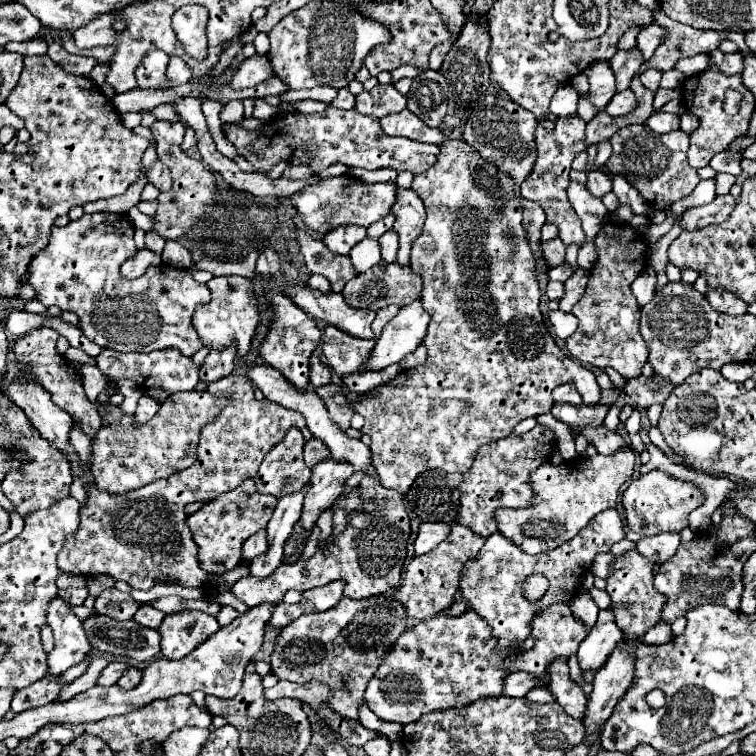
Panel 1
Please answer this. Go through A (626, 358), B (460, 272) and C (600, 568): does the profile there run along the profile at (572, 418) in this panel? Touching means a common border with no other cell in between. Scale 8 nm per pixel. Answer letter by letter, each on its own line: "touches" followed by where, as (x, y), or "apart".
A: apart
B: touches (590, 405)
C: apart

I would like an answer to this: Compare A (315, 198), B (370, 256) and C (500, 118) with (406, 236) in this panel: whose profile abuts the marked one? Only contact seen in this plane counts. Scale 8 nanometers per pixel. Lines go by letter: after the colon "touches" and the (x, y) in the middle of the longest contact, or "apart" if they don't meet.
A: touches (394, 200)
B: apart
C: apart

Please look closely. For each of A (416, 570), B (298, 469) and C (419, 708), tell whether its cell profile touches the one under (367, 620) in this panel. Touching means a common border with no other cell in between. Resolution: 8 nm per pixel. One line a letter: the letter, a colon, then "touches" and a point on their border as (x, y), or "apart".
A: touches (402, 605)
B: apart
C: touches (382, 660)

